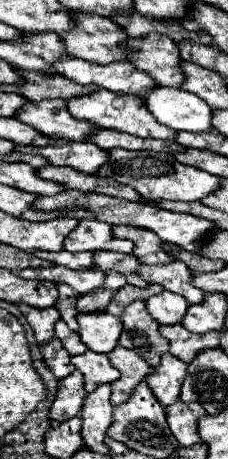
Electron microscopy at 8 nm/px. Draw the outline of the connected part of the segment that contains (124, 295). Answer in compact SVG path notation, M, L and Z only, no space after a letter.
M124 285L124 287L120 287L120 289L116 291L116 295L112 297L112 301L110 301L110 305L108 305L106 311L112 313L112 315L116 315L116 317L120 317L120 313L124 311L124 307L130 305L132 301L136 301L136 299L146 301L148 297L158 295L160 291L164 291L160 285L148 285L146 289L138 289L138 287L134 287L134 285Z

